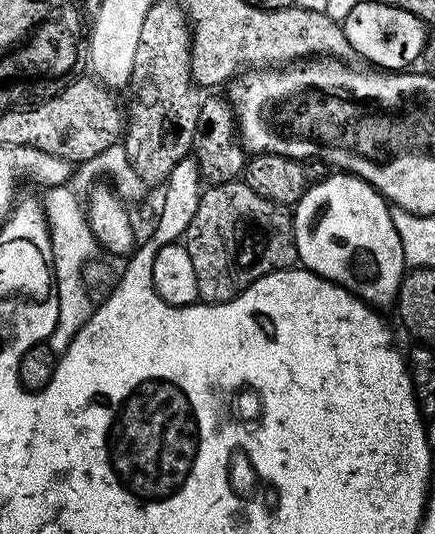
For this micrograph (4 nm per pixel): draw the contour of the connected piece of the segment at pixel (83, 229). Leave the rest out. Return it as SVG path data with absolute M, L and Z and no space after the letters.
M50 185L44 190L45 197L43 196L45 221L49 225L53 252L53 279L59 299L59 315L47 344L57 355L65 352L65 348L73 342L77 332L89 322L95 308L95 301L89 298L89 293L85 290L87 281L82 273L85 266L96 258L93 256L99 253L99 246L89 226L86 210L82 202L81 205L77 202L77 197L71 190L69 185Z

